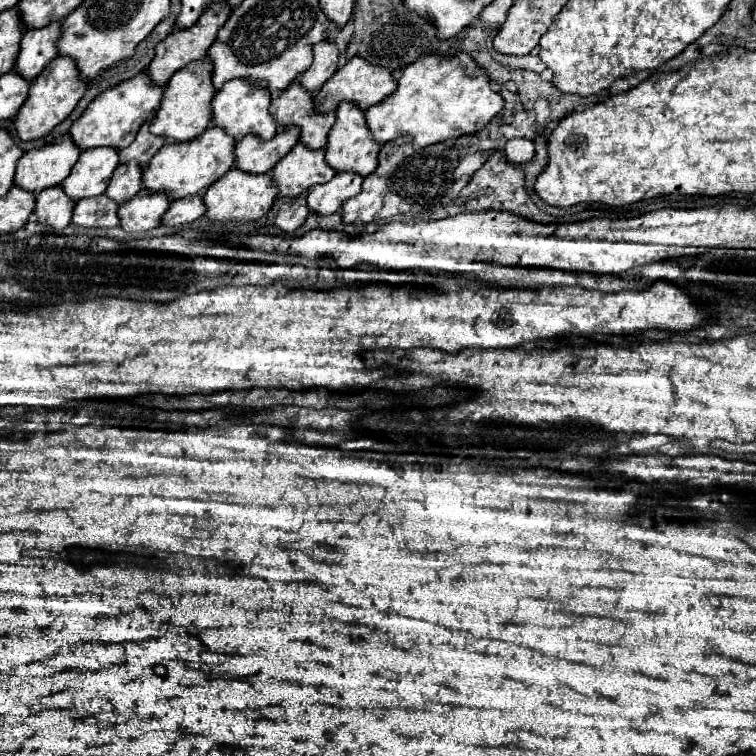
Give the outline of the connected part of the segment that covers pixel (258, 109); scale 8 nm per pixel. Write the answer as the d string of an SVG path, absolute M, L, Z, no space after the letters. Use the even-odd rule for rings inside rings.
M237 78L237 80L229 80L227 84L223 84L223 88L217 90L217 94L213 98L213 120L211 120L211 124L223 128L235 140L241 140L247 134L255 134L255 136L261 136L263 140L271 140L277 134L279 124L269 114L271 94L261 82L263 80L247 80L247 78L239 80Z

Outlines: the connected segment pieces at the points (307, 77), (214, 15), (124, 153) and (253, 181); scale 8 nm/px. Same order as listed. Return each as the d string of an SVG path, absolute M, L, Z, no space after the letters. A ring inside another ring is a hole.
M323 40L323 42L315 44L313 52L315 52L313 64L309 66L307 72L303 72L297 78L297 82L303 84L303 88L309 90L309 92L317 92L335 74L335 70L339 68L337 44Z
M215 2L215 4L211 4L211 6L201 14L199 22L195 22L191 28L171 32L171 36L167 36L167 40L159 42L159 48L155 48L157 54L155 54L153 62L151 62L151 66L147 68L147 74L151 76L151 80L153 80L155 84L159 84L159 86L165 86L165 84L169 82L169 78L171 78L177 70L181 70L185 64L203 58L203 56L207 54L207 50L211 48L211 44L215 42L219 28L229 20L229 16L231 16L229 4L227 4L227 2Z
M145 122L139 132L137 132L137 138L123 150L119 150L119 160L125 164L129 160L137 160L143 168L149 164L149 160L155 156L155 152L167 144L167 138L161 138L161 136L153 136L149 132L149 126L151 122Z
M231 168L231 172L227 172L223 176L223 180L217 180L203 196L205 200L205 206L207 206L207 216L211 220L259 220L263 218L275 198L279 194L279 188L275 186L275 182L271 180L269 174L247 174L239 168Z

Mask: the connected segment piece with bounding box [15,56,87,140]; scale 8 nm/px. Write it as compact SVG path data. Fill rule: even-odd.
M57 56L47 66L51 66L51 68L45 68L31 82L29 96L15 118L15 128L17 128L17 134L21 140L35 140L35 138L47 136L57 124L61 124L73 112L73 108L77 106L77 102L83 98L83 94L87 90L87 82L81 80L81 74L79 74L73 58Z

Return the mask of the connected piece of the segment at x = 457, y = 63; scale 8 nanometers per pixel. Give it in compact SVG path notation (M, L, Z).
M465 52L455 56L419 56L419 60L403 70L397 84L399 86L391 96L365 112L367 126L379 144L391 142L399 136L413 136L413 144L417 148L425 148L427 144L475 134L483 130L505 104L503 96L491 88L485 68L475 64L475 60Z

